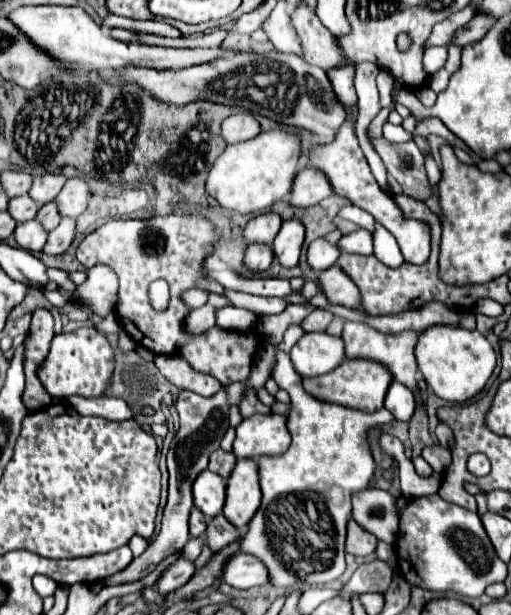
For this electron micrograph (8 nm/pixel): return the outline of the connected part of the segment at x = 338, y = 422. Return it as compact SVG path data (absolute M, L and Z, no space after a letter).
M277 352L277 366L271 374L279 388L287 390L291 396L291 414L287 418L287 428L291 434L291 446L281 456L261 456L259 464L259 484L263 500L247 532L241 536L241 550L245 554L257 556L267 572L269 584L275 588L309 588L315 584L325 584L337 580L345 572L345 526L351 518L351 496L363 492L375 472L375 460L367 446L367 430L381 422L391 422L393 414L383 408L365 416L365 412L353 412L353 408L341 408L337 404L321 404L313 400L303 390L301 378L293 370L289 354Z

